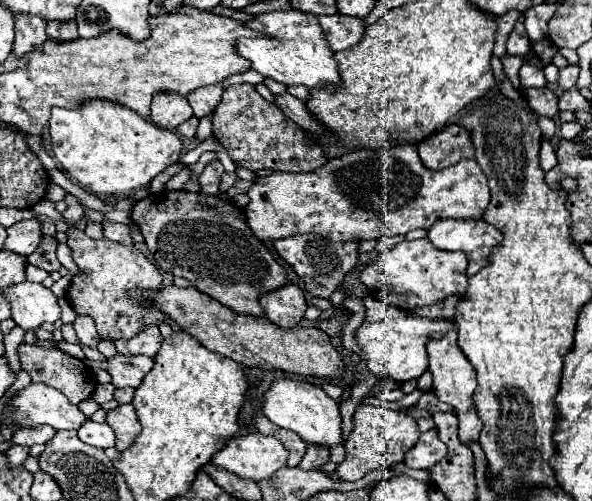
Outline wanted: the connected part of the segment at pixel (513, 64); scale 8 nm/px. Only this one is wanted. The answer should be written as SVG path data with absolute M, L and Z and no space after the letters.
M506 55L501 58L501 62L506 76L512 82L513 86L519 90L520 82L518 78L518 71L523 64L523 58L520 56Z

